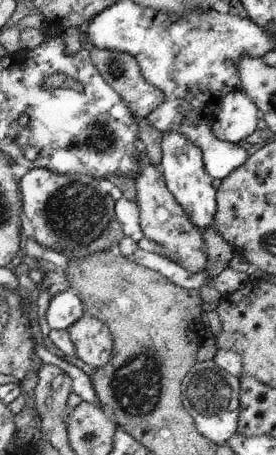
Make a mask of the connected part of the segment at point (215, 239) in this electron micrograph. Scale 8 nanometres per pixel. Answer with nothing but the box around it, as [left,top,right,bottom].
[202,227,237,276]

